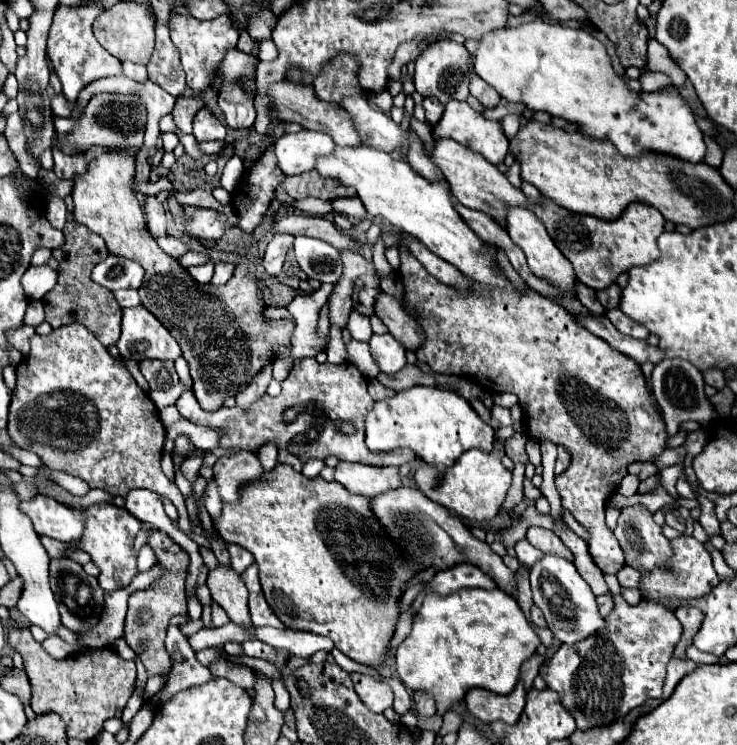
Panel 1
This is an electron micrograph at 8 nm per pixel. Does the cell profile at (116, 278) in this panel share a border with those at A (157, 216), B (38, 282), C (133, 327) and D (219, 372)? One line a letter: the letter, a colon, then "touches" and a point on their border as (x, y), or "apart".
A: apart
B: apart
C: apart
D: touches (136, 262)

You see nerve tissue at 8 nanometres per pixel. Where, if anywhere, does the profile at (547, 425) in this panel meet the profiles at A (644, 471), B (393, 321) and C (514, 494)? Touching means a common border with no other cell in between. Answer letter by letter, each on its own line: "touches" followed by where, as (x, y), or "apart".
A: touches (637, 461)
B: touches (418, 326)
C: apart

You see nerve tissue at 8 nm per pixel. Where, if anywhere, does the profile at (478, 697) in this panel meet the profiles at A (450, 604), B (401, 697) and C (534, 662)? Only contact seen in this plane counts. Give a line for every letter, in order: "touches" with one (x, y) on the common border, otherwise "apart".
A: touches (491, 690)
B: apart
C: touches (523, 684)

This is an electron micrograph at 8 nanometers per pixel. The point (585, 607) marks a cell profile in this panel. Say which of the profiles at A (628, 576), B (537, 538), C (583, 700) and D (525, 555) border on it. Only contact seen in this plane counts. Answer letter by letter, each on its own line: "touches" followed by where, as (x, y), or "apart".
A: apart
B: touches (560, 555)
C: touches (588, 635)
D: touches (537, 560)

